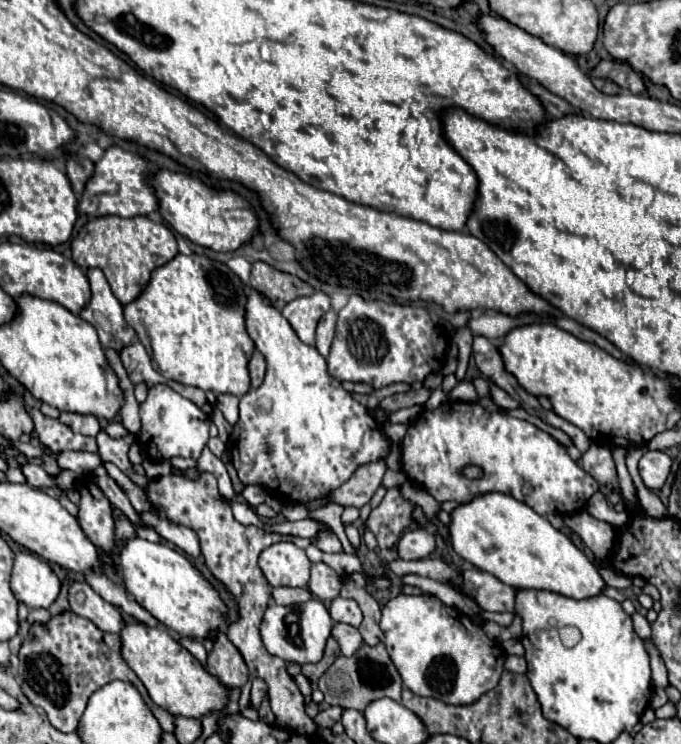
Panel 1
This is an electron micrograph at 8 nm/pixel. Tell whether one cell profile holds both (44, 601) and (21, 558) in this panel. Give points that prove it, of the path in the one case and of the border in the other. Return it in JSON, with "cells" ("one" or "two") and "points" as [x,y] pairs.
{"cells":"one","points":[[31,579]]}

